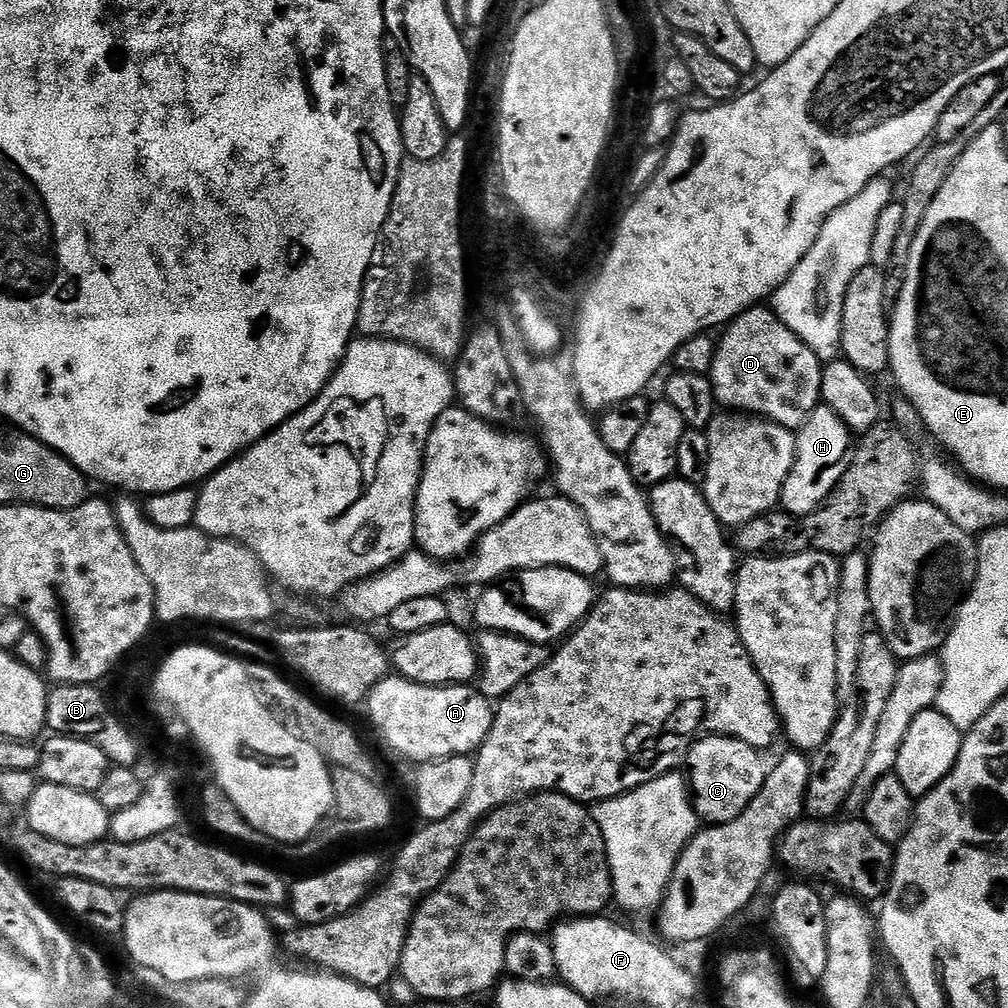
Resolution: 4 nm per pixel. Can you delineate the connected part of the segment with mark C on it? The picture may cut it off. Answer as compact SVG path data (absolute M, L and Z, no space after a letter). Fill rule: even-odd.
M701 735L688 752L686 780L690 785L690 803L701 821L729 824L737 820L750 802L764 789L766 763L757 749L732 736Z

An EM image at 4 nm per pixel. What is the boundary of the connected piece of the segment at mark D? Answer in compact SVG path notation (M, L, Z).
M753 306L740 313L735 320L731 321L723 329L724 337L719 337L716 345L716 357L714 358L714 366L710 373L710 379L714 386L714 394L716 395L716 403L721 409L724 410L735 410L740 414L751 414L754 416L761 417L766 420L772 420L775 424L780 424L784 428L791 428L798 430L808 420L808 415L816 409L821 403L822 397L820 395L820 387L822 386L822 374L824 373L821 360L798 339L797 336L783 324L778 317L776 317L775 311L768 306Z

